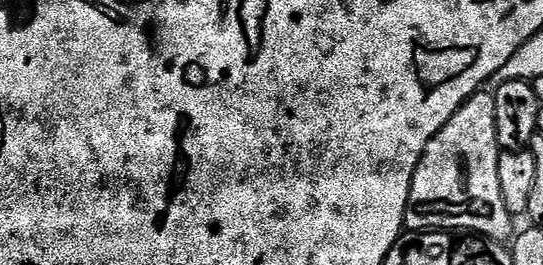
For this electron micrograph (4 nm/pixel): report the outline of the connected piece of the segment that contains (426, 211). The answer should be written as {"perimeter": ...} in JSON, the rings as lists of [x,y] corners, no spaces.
{"perimeter":[[[488,90],[478,91],[434,138],[430,138],[418,162],[418,170],[414,170],[404,215],[405,229],[412,234],[429,230],[467,230],[490,240],[507,241],[514,232],[514,217],[506,210],[502,190],[498,187],[501,151],[494,122],[494,95]]]}

